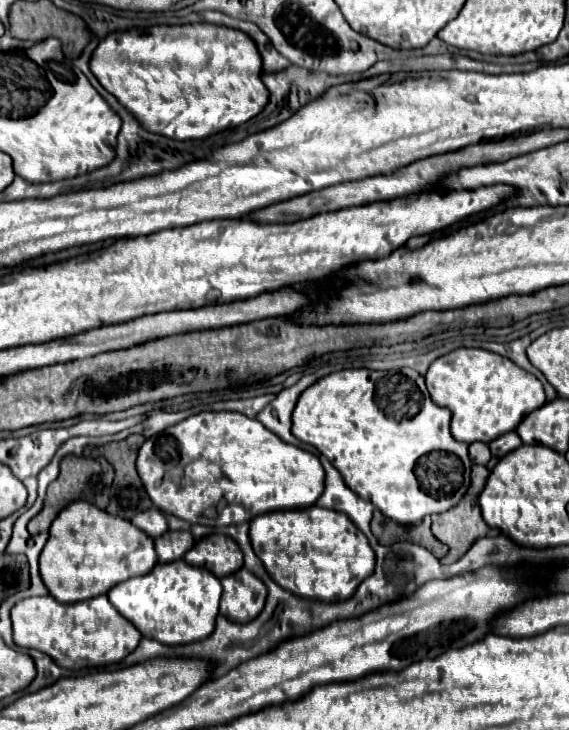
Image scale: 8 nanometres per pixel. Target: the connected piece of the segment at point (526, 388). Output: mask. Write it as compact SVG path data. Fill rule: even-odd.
M454 349L442 357L438 357L430 367L428 373L424 375L426 379L426 387L430 391L430 397L434 403L448 407L452 411L452 435L456 441L464 441L464 443L474 443L474 441L484 441L490 443L492 439L514 431L518 427L518 423L534 409L538 409L544 401L544 387L542 383L528 371L516 367L510 359L486 351L486 349Z

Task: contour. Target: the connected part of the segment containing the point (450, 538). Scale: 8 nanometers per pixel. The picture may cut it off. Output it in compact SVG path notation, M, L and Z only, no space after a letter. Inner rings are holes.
M474 465L474 467L472 467L472 487L466 491L464 499L462 499L456 507L452 507L452 509L448 509L448 511L444 511L444 513L432 515L432 533L434 533L434 537L436 537L438 541L442 541L444 545L450 547L448 555L440 559L442 565L450 565L450 563L458 561L458 559L468 551L468 547L472 547L472 543L474 543L476 539L486 537L486 535L492 537L492 535L498 535L498 533L500 533L498 529L492 529L492 527L488 527L488 525L484 523L482 513L480 513L480 505L478 505L478 495L480 495L480 491L482 491L484 485L486 485L488 475L490 475L490 471L488 471L484 465Z

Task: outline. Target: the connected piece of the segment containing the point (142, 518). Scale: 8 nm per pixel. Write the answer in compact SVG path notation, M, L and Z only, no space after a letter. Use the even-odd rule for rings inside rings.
M152 507L148 511L142 511L140 515L136 515L136 519L132 519L132 523L138 529L142 529L144 533L148 533L152 539L156 539L156 537L160 537L162 533L168 531L166 519L164 519L164 515L156 507Z

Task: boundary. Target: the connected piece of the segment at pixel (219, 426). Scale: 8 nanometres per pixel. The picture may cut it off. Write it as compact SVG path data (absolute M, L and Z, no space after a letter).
M204 411L146 439L136 469L160 511L212 527L248 523L268 511L310 507L324 489L324 469L314 453L288 445L256 419L234 411Z

